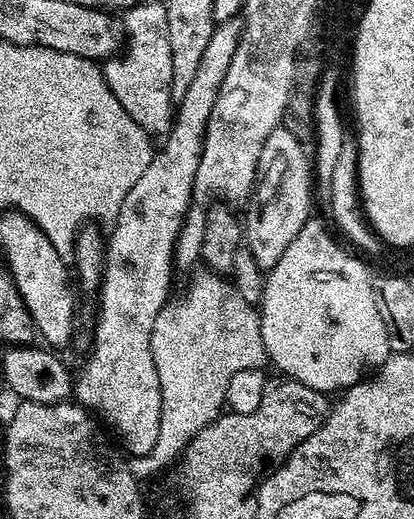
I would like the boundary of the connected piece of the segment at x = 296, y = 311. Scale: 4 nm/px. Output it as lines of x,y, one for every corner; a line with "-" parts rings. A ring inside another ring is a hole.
316,216
309,217
302,232
290,240
290,248
282,252
282,260
278,260
278,264
267,271
263,295
258,302
260,331
267,361
273,362
284,373
281,375
285,379
306,384
306,388
314,388
317,392
347,390
369,372
379,368
390,353
386,324
382,324
382,315
378,313
372,287
374,274
364,267
363,257
348,250
343,250
328,235
327,228

